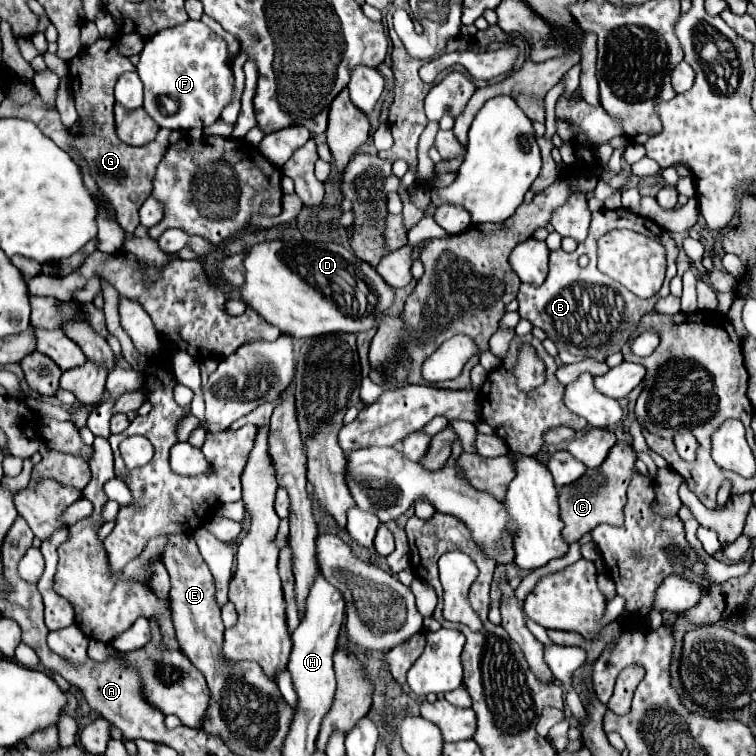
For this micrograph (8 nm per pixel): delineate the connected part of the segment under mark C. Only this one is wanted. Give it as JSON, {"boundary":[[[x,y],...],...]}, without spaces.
{"boundary":[[[615,444],[605,458],[605,462],[595,468],[587,470],[579,480],[563,486],[559,490],[559,508],[561,508],[561,520],[565,524],[563,528],[563,540],[577,542],[583,534],[591,532],[601,522],[621,522],[623,506],[625,506],[625,490],[629,484],[629,476],[633,474],[635,466],[635,450],[629,444]]]}

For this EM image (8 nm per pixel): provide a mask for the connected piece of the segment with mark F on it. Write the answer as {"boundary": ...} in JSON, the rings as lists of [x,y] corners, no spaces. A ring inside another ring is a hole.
{"boundary":[[[187,20],[187,24],[167,28],[157,32],[145,42],[141,60],[137,64],[137,74],[145,86],[145,112],[161,126],[169,130],[191,130],[205,128],[219,118],[221,110],[231,102],[233,96],[233,70],[229,66],[227,44],[221,36],[211,32],[199,20]]]}

